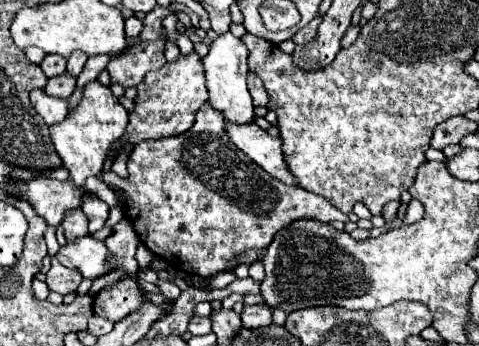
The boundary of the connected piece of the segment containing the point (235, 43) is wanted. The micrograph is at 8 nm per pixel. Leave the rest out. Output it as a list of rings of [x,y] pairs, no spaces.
[[[230,31],[220,33],[208,45],[208,55],[202,57],[210,105],[214,109],[220,109],[222,115],[232,123],[250,123],[254,119],[254,105],[252,105],[252,97],[246,85],[246,75],[248,75],[246,57],[248,57],[246,45],[238,37],[234,37]]]

